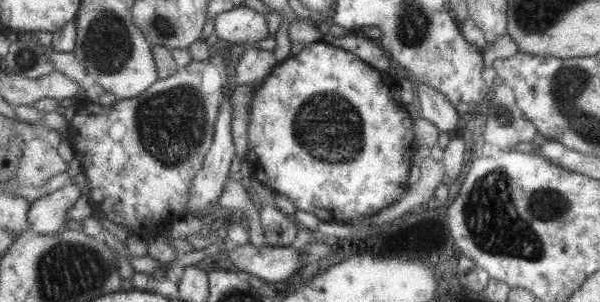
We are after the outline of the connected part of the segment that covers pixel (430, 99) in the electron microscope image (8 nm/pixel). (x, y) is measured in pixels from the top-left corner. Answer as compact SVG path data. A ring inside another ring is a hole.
M416 83L416 98L420 106L420 117L430 121L440 133L454 134L461 116L448 101L428 85Z

